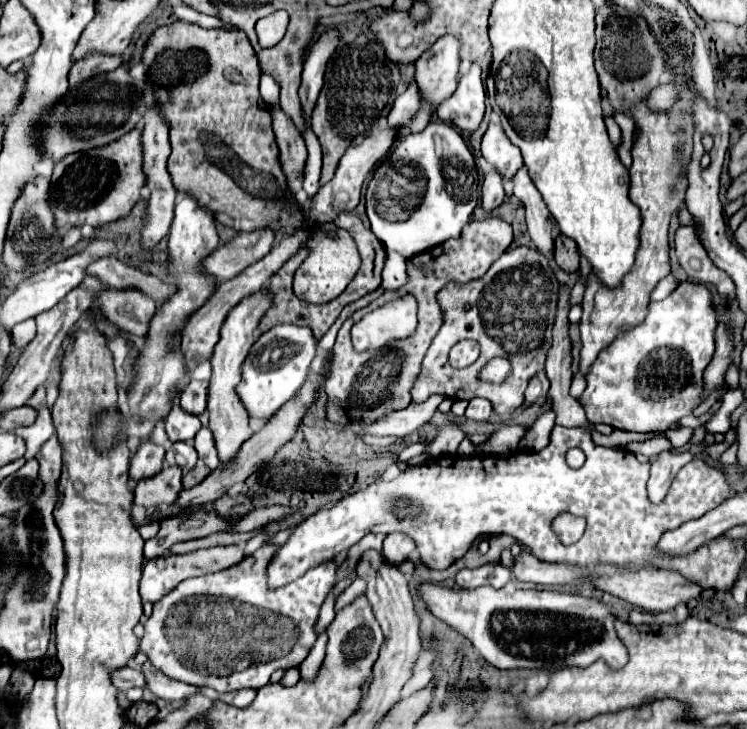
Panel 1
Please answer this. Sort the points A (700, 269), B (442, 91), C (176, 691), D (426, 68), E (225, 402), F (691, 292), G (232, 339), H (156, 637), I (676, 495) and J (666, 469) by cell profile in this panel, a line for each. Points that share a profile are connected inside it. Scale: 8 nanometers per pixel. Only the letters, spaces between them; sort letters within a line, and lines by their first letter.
A
B D
C
E G
F
H
I
J

